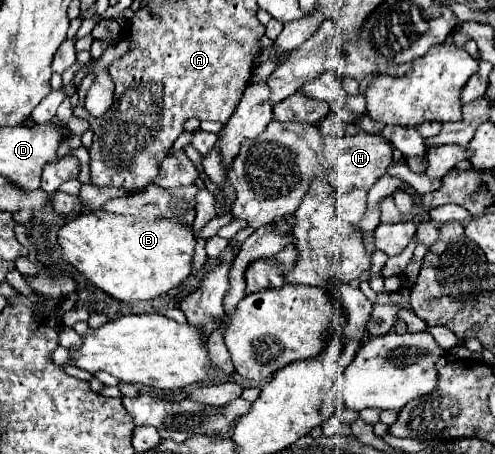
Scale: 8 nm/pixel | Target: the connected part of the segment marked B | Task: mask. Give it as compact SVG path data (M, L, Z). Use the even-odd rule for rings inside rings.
M88 212L58 230L58 244L62 246L62 258L72 264L84 278L96 284L100 290L110 294L116 300L150 300L184 282L192 272L192 258L196 248L196 236L188 224L172 222L170 218L140 220L136 216L116 216L108 212Z

